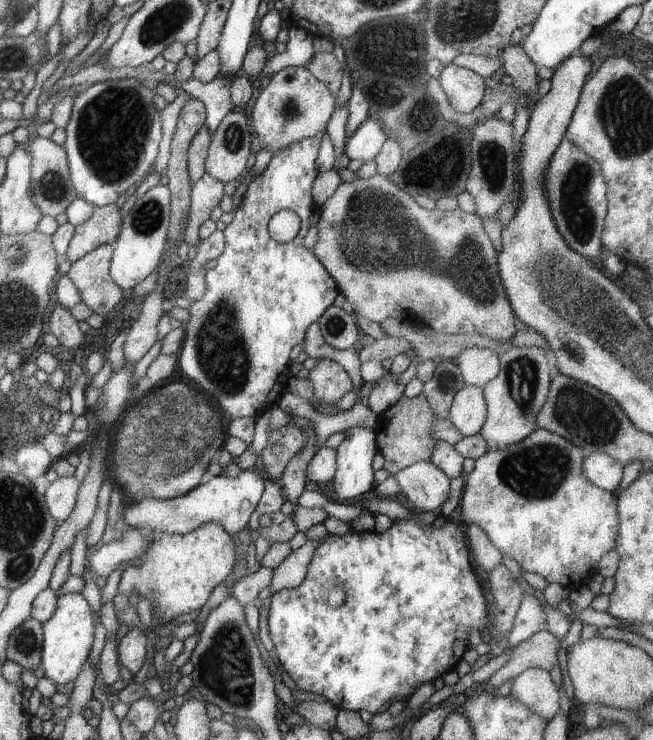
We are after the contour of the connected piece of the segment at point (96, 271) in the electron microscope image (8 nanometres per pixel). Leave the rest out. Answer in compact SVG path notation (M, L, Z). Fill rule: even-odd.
M111 243L99 245L72 262L66 274L77 287L80 301L107 319L116 311L124 295L109 276L113 249Z

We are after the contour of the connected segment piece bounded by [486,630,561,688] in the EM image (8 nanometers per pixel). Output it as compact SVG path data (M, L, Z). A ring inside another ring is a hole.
M537 631L513 648L507 662L486 680L487 684L497 688L505 680L513 679L529 667L549 672L553 665L558 666L557 649L560 641L549 631Z

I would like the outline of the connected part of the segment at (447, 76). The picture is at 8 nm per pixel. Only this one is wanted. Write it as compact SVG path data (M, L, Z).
M450 63L437 79L449 106L458 114L471 113L486 99L482 77L471 70Z

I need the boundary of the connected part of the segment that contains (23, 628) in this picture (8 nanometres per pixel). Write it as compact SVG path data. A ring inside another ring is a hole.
M29 617L7 636L5 658L24 670L34 671L39 666L42 648L42 623Z

